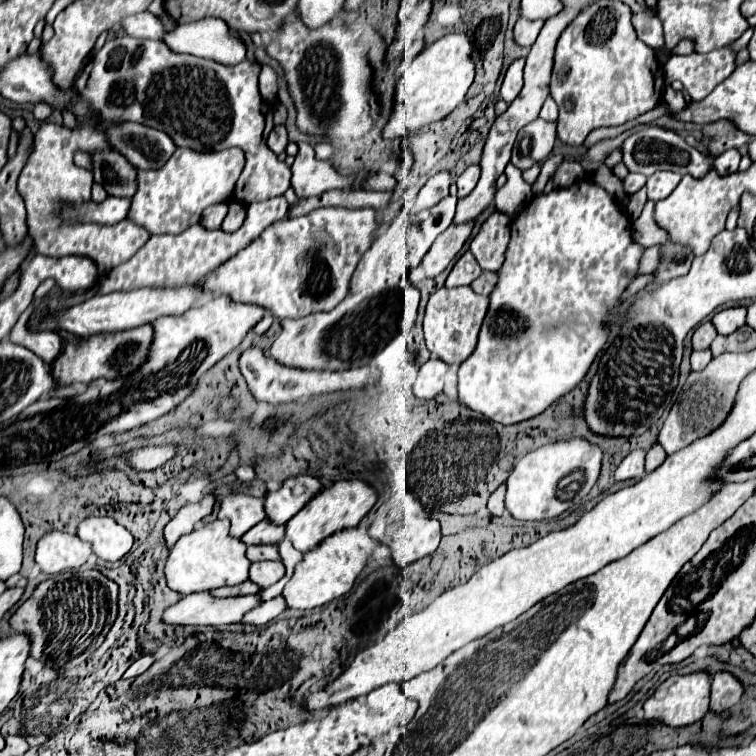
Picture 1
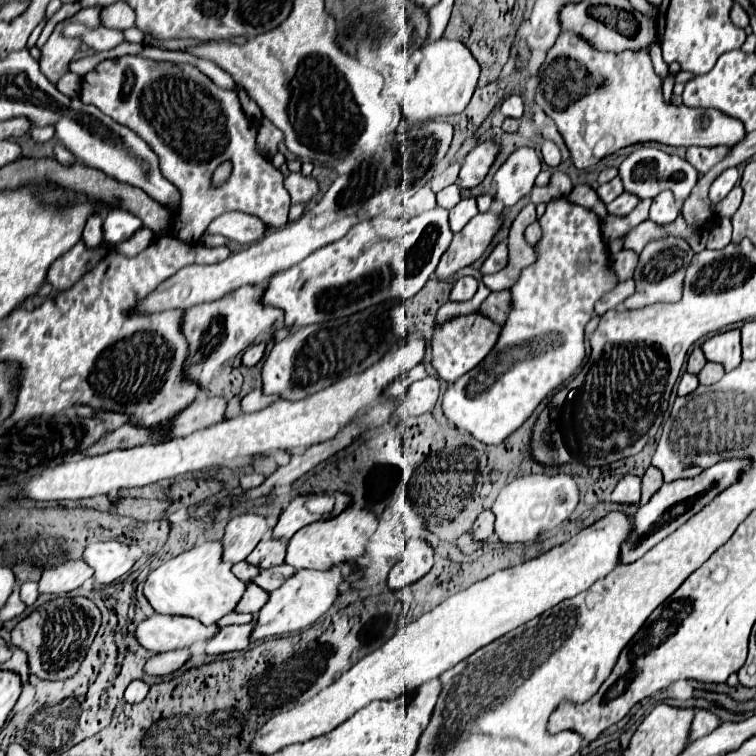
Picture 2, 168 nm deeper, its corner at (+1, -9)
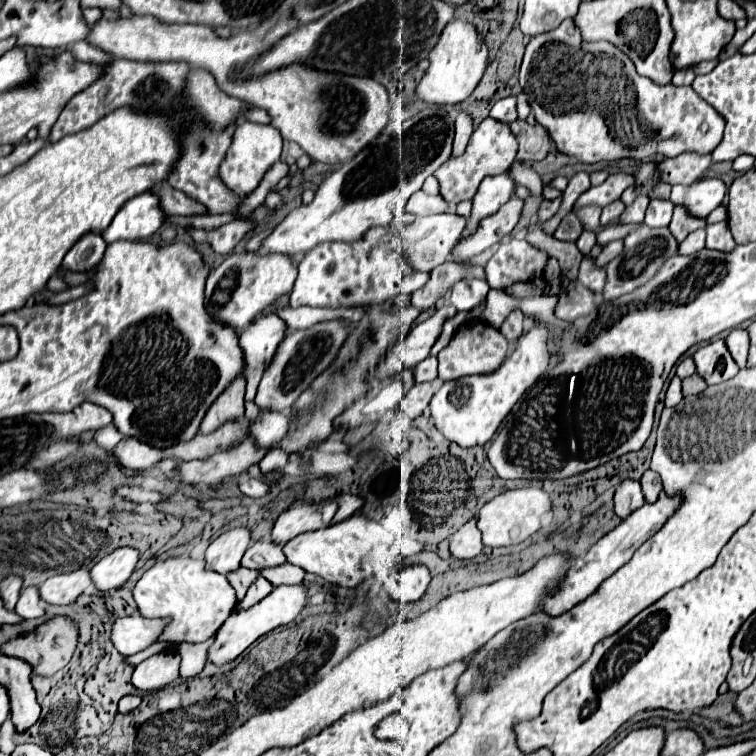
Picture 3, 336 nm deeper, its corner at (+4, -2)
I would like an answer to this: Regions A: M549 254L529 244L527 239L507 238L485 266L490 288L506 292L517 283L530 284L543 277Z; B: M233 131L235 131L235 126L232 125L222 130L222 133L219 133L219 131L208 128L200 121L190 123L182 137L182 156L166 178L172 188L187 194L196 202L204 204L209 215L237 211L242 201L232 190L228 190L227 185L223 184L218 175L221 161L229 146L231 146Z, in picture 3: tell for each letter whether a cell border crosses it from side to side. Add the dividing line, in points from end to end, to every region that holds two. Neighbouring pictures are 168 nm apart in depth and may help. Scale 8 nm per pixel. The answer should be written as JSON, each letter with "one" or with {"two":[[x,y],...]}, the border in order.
{"A":"one","B":"one"}

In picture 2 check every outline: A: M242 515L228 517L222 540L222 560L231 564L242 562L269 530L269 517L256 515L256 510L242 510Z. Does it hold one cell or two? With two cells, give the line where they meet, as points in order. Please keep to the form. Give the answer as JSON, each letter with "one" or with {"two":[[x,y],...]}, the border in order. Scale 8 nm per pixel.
{"A":"one"}

